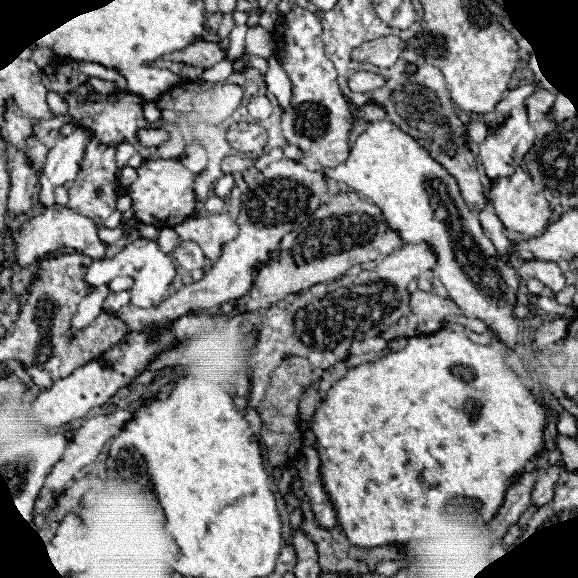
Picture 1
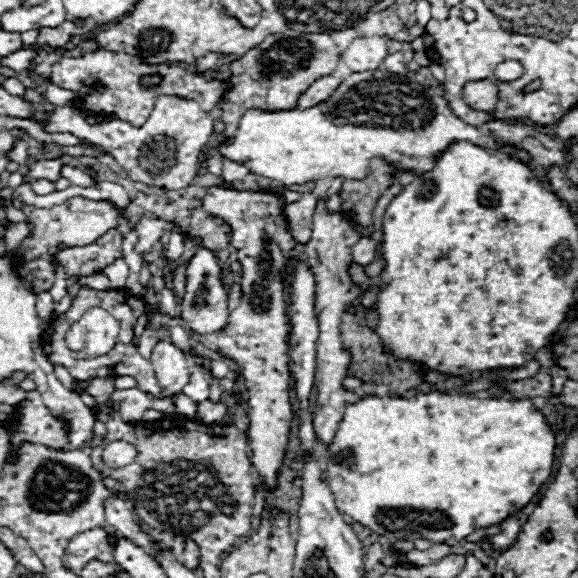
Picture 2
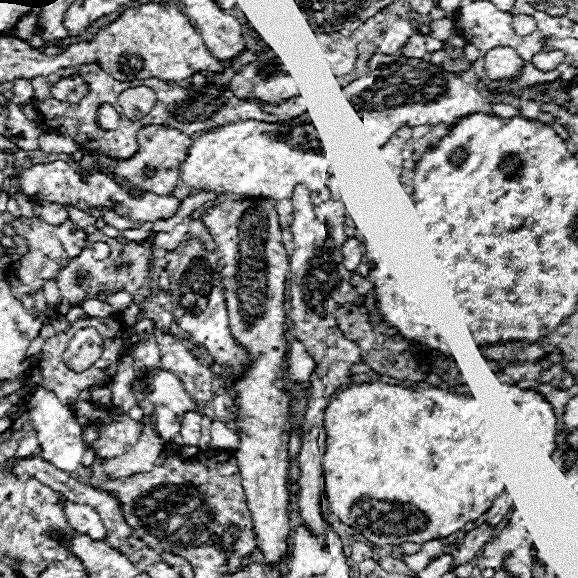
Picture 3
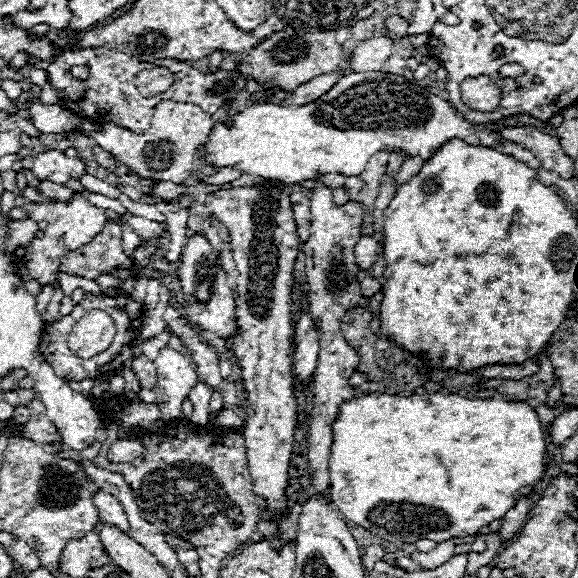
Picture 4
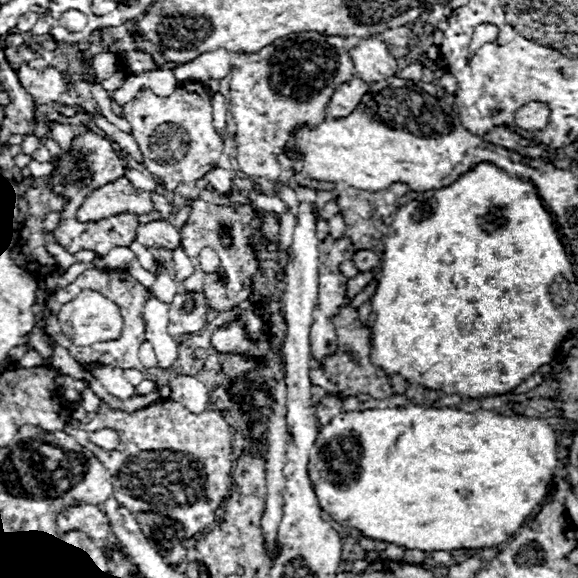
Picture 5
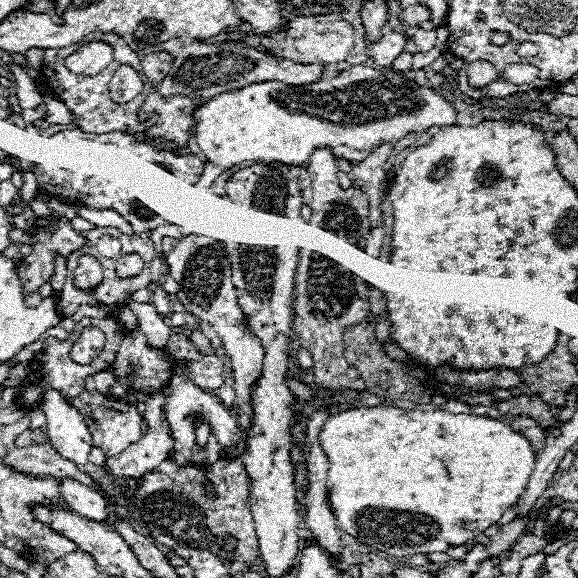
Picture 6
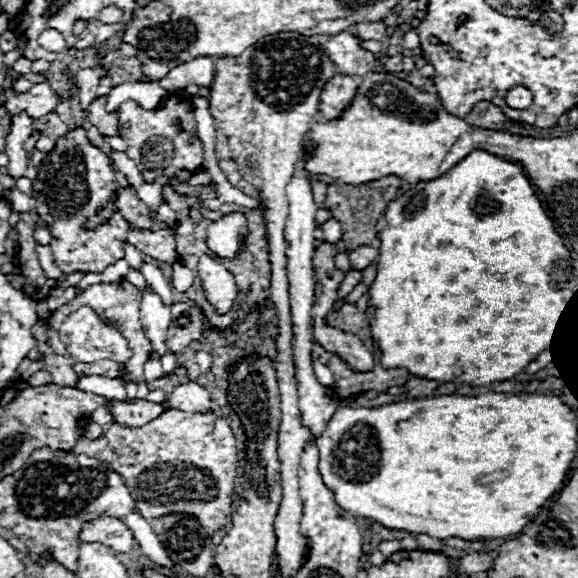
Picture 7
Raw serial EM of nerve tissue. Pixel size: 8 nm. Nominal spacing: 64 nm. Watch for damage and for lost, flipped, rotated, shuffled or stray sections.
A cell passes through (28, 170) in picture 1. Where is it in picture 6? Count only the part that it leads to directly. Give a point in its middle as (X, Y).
(90, 505)

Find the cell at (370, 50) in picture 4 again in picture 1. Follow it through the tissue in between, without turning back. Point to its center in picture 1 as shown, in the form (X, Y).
(548, 272)

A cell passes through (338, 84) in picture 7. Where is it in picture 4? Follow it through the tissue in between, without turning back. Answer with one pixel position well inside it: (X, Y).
(310, 92)

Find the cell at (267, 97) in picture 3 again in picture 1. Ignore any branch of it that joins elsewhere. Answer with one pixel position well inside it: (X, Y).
(519, 205)

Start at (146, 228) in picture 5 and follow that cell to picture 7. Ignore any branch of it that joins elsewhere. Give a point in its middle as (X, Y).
(160, 245)

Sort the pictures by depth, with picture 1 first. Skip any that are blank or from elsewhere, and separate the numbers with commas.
1, 6, 3, 4, 2, 5, 7

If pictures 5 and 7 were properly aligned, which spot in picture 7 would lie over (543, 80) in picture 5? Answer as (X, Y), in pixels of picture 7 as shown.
(526, 60)

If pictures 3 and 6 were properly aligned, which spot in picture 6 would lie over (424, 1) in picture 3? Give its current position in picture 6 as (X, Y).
(409, 13)

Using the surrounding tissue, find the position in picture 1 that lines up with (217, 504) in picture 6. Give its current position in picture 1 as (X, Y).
(80, 322)

